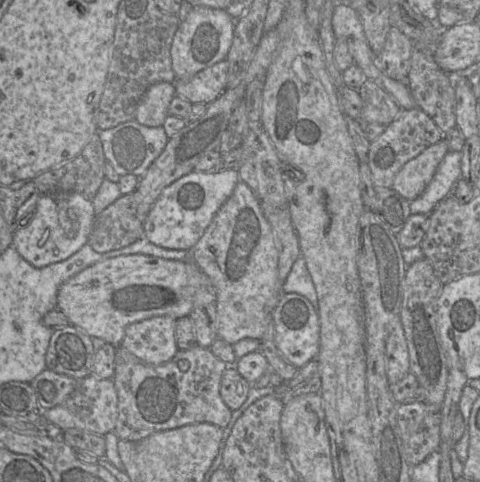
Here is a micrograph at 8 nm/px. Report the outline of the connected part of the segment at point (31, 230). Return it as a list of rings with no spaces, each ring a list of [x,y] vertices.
[[[79,193],[42,194],[30,223],[14,232],[12,245],[36,268],[66,260],[88,243],[95,217],[92,200]]]

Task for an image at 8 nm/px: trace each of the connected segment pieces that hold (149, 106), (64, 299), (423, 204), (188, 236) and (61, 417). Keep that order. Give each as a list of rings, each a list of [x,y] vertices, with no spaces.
[[[158,82],[151,85],[139,102],[135,120],[148,127],[163,126],[169,115],[169,104],[175,94],[174,83]]]
[[[143,254],[121,255],[97,262],[85,268],[84,270],[82,270],[81,272],[79,272],[78,274],[74,275],[66,282],[64,282],[60,286],[57,295],[57,309],[62,311],[66,315],[70,324],[73,324],[76,327],[80,328],[91,338],[92,337],[102,338],[103,340],[105,340],[106,343],[110,343],[116,347],[120,346],[120,343],[125,336],[126,327],[132,323],[160,316],[168,316],[173,319],[179,320],[183,317],[189,316],[194,308],[212,302],[216,302],[215,289],[210,279],[202,272],[202,270],[194,262],[186,260],[182,261],[169,260]]]
[[[461,151],[446,153],[426,189],[410,201],[411,214],[429,215],[443,199],[451,196],[453,184],[462,178],[461,159]]]
[[[238,170],[191,173],[166,187],[144,223],[144,238],[152,244],[171,250],[190,251],[203,236],[215,214],[232,195],[240,181]]]
[[[92,373],[78,380],[75,390],[59,405],[44,410],[44,421],[58,426],[62,431],[75,428],[104,436],[114,431],[118,416],[118,396],[112,379],[100,379]]]

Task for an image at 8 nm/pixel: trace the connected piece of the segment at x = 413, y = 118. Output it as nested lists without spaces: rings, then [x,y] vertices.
[[[419,107],[402,109],[389,123],[383,133],[371,141],[368,151],[368,165],[375,187],[390,188],[402,166],[415,158],[430,145],[443,138],[443,133],[436,123]]]

